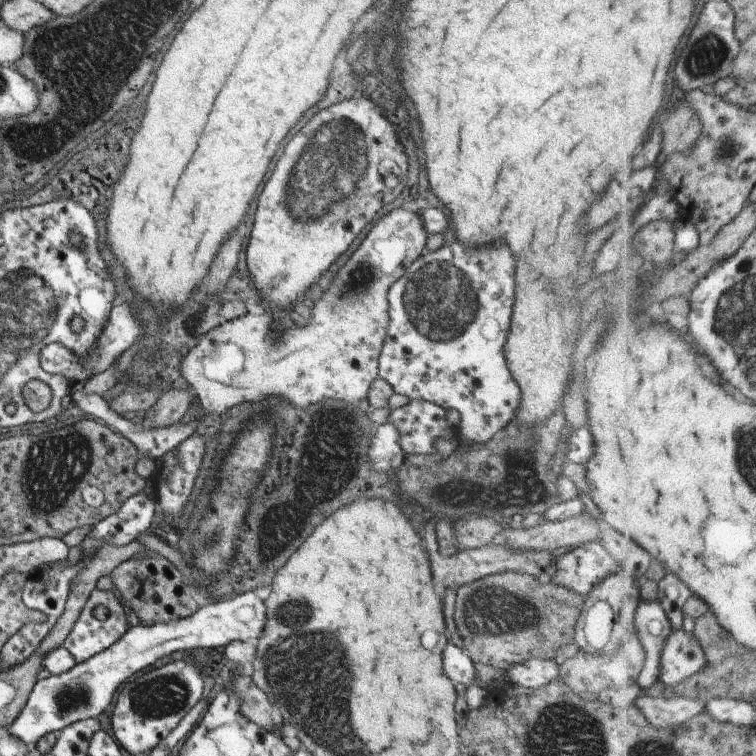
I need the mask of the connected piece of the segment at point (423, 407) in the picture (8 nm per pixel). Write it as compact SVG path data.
M412 399L409 404L394 409L389 421L394 423L399 430L400 446L407 455L434 455L436 450L436 440L442 436L457 438L452 436L450 426L446 421L446 410L430 401Z

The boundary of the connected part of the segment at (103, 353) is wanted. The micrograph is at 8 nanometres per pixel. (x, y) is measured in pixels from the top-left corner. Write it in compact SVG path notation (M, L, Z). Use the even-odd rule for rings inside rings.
M124 303L111 308L107 323L103 331L97 336L95 351L86 356L78 356L74 351L66 347L65 344L52 343L41 350L41 355L39 356L41 367L50 374L62 375L69 384L69 394L71 396L78 391L82 391L84 384L92 376L96 376L96 374L100 374L100 372L104 372L104 370L110 368L112 364L119 360L118 358L120 358L122 352L128 350L138 340L140 334L148 331L146 330L146 326L142 326L136 322L136 318L134 318L134 313L136 312L132 310L132 306L134 304Z

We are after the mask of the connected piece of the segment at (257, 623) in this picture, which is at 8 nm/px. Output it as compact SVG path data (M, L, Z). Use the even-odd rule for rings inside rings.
M242 592L223 598L197 610L192 616L176 619L169 623L156 623L152 626L138 626L126 631L124 636L106 650L92 658L76 663L68 672L50 675L37 681L30 693L26 706L8 730L27 745L34 747L38 740L48 732L62 730L72 723L96 719L102 714L116 690L136 672L154 664L156 660L182 650L217 648L236 641L259 640L265 629L267 608L265 601L256 593Z

